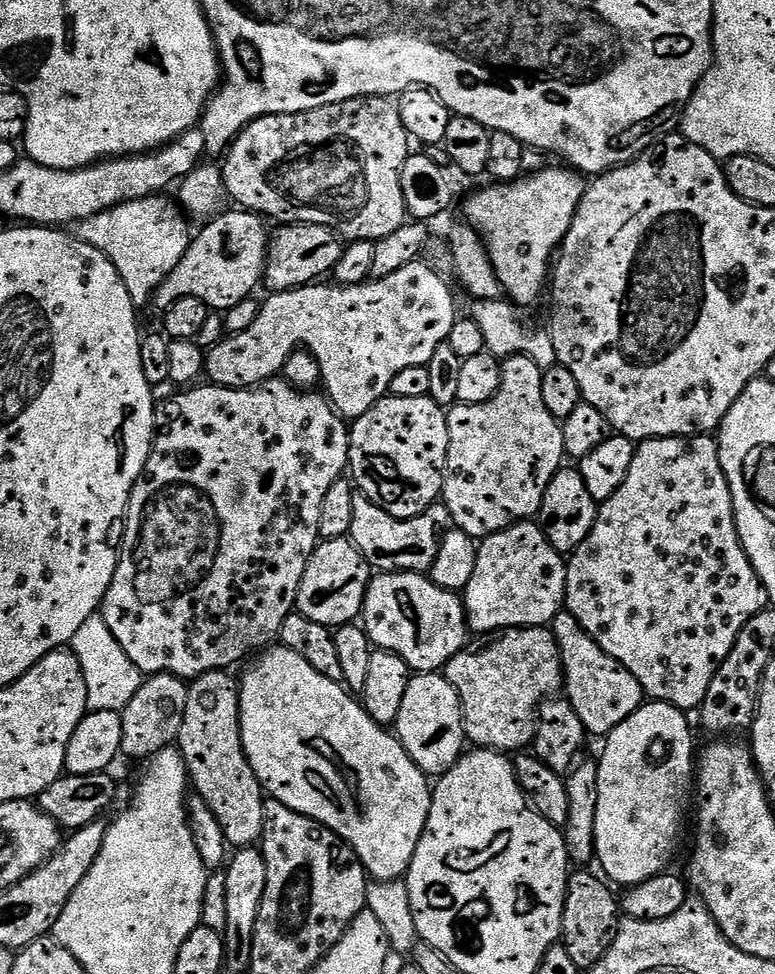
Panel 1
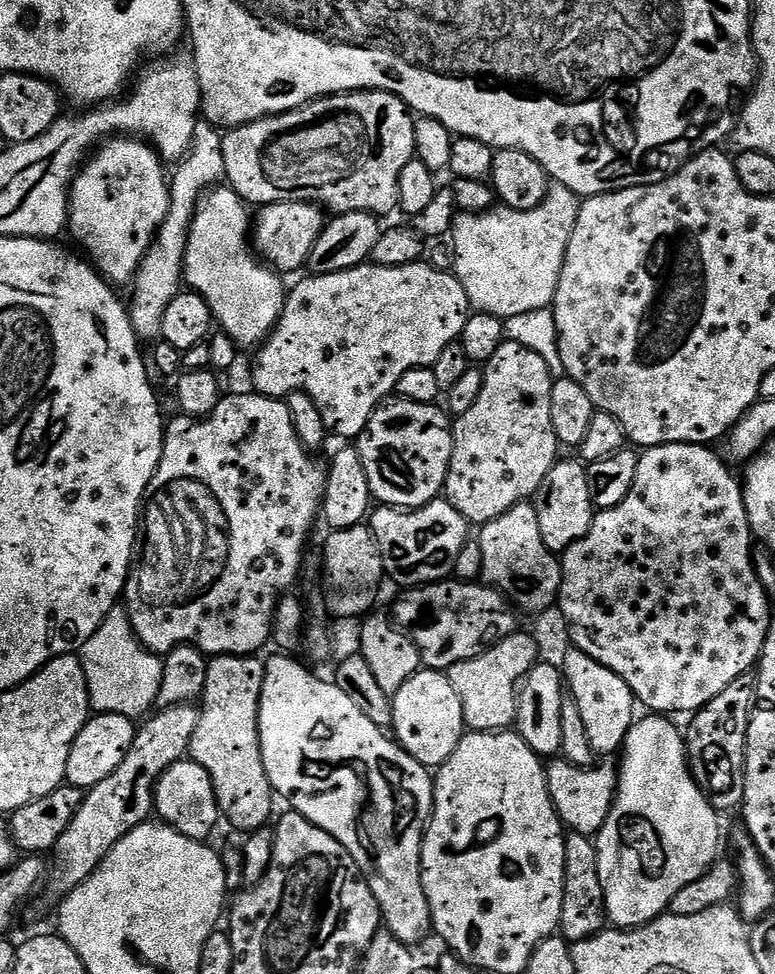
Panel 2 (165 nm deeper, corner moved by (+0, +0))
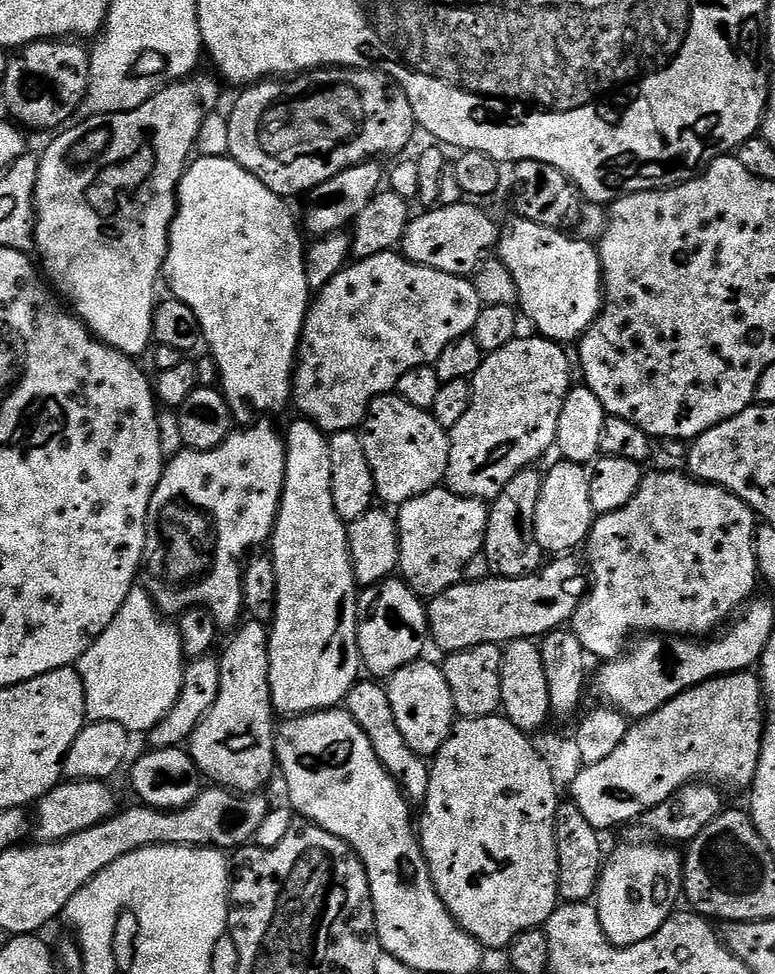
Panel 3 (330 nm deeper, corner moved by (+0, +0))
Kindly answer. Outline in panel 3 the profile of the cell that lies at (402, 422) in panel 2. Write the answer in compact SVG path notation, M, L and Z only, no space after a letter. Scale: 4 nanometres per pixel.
M399 394L376 397L359 433L366 462L370 462L374 474L377 497L385 500L385 505L399 506L410 498L418 498L431 488L441 487L448 475L449 433L432 417L431 411L410 406Z

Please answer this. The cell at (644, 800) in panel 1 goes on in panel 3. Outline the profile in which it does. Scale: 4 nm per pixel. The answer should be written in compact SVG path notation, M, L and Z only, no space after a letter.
M627 842L621 848L611 849L600 870L600 884L596 888L594 903L602 930L611 944L617 948L634 946L650 939L660 927L677 911L676 899L682 896L684 862L681 853L672 846L661 846L656 842Z

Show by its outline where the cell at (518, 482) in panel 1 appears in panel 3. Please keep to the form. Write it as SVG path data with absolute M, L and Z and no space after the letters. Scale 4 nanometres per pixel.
M531 334L523 340L517 338L509 342L506 346L502 346L502 350L497 352L489 352L485 355L482 366L478 366L478 370L473 374L470 381L472 385L472 401L470 402L470 410L466 410L466 415L450 429L448 445L450 446L450 454L448 455L448 475L446 477L446 486L454 494L459 496L469 496L475 500L483 500L491 502L498 498L498 494L502 494L502 490L506 490L506 482L510 482L510 478L514 478L514 474L518 474L523 468L533 467L548 451L553 451L556 443L556 435L558 434L558 414L562 414L562 406L564 399L568 393L568 389L573 387L572 372L574 366L568 360L568 352L565 351L559 343L552 340L544 339L539 334Z

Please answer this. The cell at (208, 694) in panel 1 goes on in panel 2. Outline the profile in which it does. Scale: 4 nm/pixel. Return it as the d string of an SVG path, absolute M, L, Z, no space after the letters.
M259 655L209 659L204 695L198 704L200 717L190 749L191 759L196 760L198 766L210 774L210 782L214 782L221 817L229 820L232 828L241 834L265 827L273 819L274 793L262 762L258 730L263 681L264 660Z

